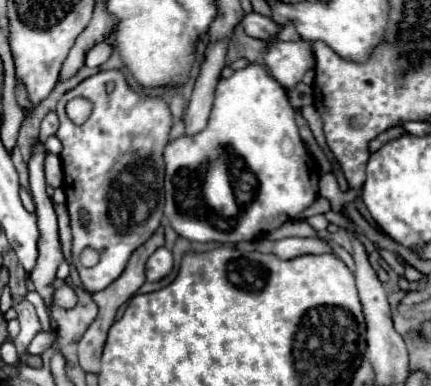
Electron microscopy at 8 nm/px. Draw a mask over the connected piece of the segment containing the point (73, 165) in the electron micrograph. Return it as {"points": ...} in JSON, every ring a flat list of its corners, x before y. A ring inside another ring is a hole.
{"points":[[100,71,88,79,84,79,80,85,76,85,72,91,68,91,60,101,56,109,60,117,60,129,56,137,62,141,64,151,60,153,62,169,64,169,64,185,66,191,66,207,70,213,70,225,74,235,72,245,72,261,80,275,80,281,88,293,96,293,106,289,114,279,120,277,124,271,132,251,146,243,152,233,158,229,162,221,162,209,164,209,164,159,162,151,166,143,170,141,170,127,172,127,172,115,168,109,168,103,162,97,148,97,144,93,136,93,126,85,126,79,120,71],[114,83,114,91,108,95,106,85],[74,97,84,97,92,101,92,113,82,125,74,125,66,115,66,103],[82,213,88,213,88,225,82,225],[84,247,92,247,98,251,100,261,98,265,86,269,80,265,80,253]]}

